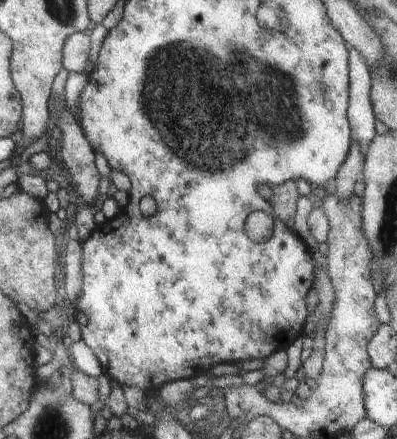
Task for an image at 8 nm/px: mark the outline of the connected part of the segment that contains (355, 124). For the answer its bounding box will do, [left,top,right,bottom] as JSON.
[346,46,375,154]

